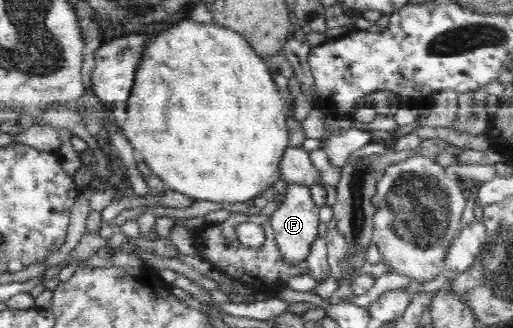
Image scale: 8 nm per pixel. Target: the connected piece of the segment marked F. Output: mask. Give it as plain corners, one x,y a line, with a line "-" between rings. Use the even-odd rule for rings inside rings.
290,183
287,186
285,199
270,216
272,233
281,255
289,264
299,264
305,261
312,248
313,241
318,236
317,227
320,223
320,207
315,204
309,186

